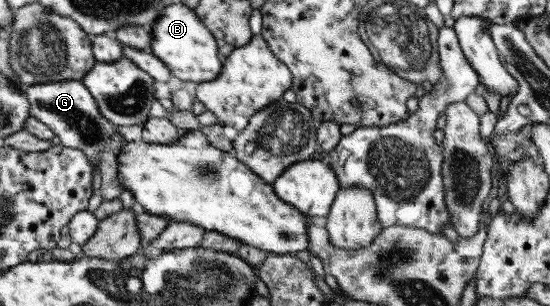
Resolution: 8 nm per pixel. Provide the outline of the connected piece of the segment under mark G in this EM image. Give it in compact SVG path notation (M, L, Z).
M62 80L45 84L32 84L22 89L28 101L28 113L34 119L50 128L55 133L56 142L70 149L78 149L86 157L91 168L92 191L100 186L100 169L102 149L110 149L114 156L120 154L124 138L116 133L116 126L100 114L99 106L84 84L76 80Z

